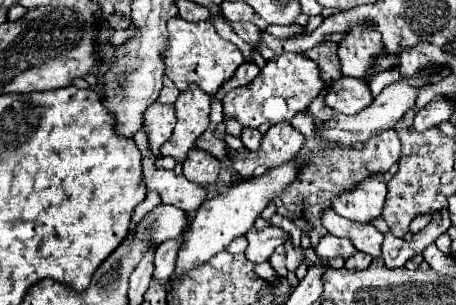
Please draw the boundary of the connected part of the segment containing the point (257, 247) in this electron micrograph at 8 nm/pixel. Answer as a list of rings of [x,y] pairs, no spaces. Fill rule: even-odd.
[[[268,225],[262,231],[252,229],[250,233],[246,233],[246,241],[248,241],[246,259],[252,263],[268,261],[270,255],[274,253],[274,249],[278,245],[282,245],[286,241],[286,237],[288,237],[288,233],[280,227],[274,227],[274,225]]]

